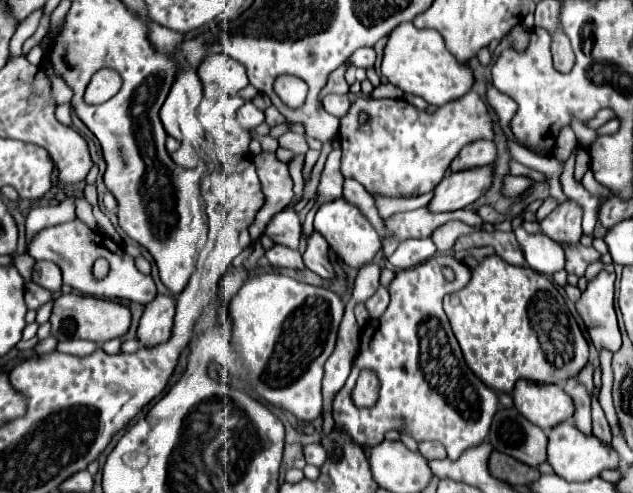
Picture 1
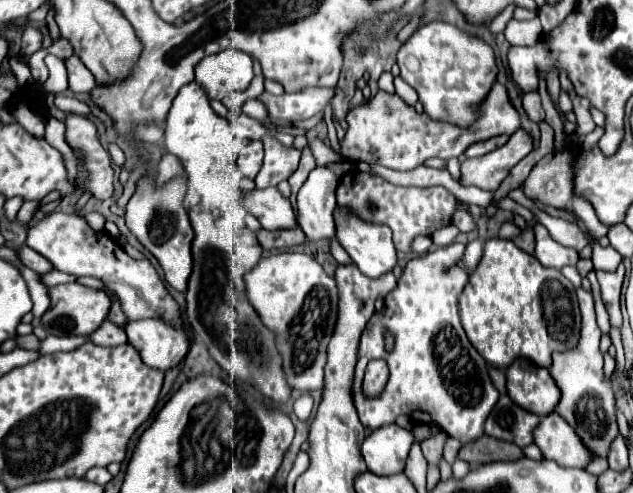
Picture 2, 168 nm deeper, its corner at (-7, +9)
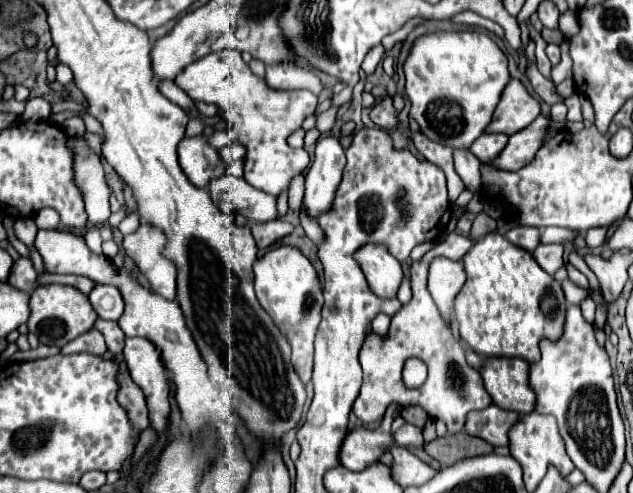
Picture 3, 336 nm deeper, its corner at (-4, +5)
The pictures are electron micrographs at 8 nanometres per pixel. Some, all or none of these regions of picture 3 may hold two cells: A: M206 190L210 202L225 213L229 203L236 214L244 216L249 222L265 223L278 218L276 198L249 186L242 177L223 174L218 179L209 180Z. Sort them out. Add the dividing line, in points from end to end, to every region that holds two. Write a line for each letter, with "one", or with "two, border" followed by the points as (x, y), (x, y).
A: one

